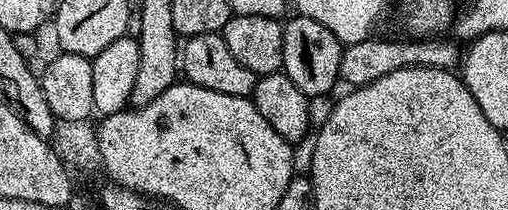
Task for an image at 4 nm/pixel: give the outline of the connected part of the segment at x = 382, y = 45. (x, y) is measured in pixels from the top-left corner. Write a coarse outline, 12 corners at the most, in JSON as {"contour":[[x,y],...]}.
{"contour":[[431,36],[344,45],[339,77],[354,88],[410,66],[454,71],[461,50]]}

